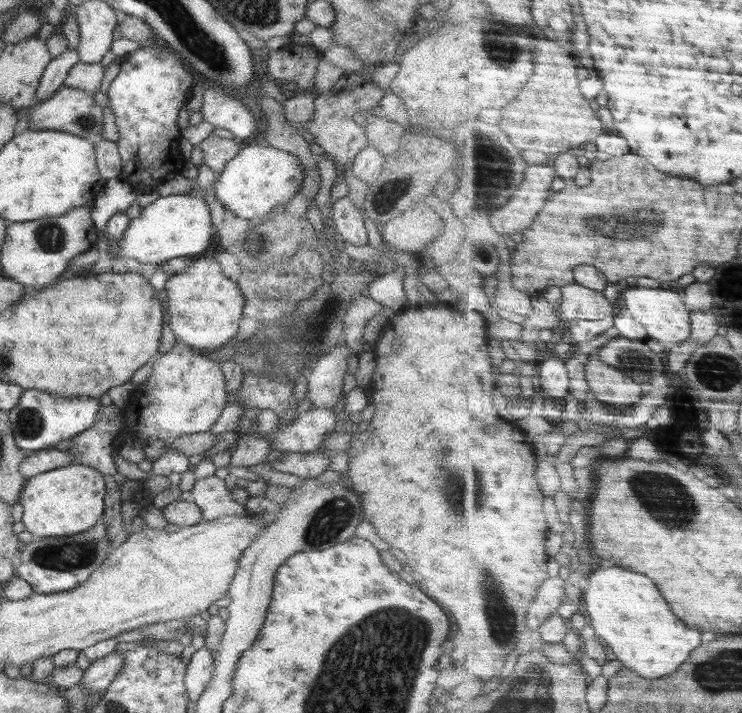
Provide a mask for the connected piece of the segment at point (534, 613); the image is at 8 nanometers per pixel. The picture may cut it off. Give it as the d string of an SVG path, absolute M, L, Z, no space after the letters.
M558 575L556 578L546 581L546 584L540 587L538 597L530 606L530 614L527 616L527 626L530 630L540 629L554 614L558 614L558 608L567 602L567 584L567 580Z

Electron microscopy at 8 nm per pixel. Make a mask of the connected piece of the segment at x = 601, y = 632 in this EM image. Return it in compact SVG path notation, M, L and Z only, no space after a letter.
M606 564L604 569L589 575L589 588L583 594L587 605L585 615L597 632L596 637L616 652L613 658L622 660L637 674L646 679L662 679L673 675L690 656L702 646L702 630L688 626L680 620L652 578Z

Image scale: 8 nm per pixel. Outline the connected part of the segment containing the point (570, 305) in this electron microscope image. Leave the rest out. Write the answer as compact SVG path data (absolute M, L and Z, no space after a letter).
M575 282L563 287L564 298L558 316L563 321L604 320L614 316L614 306L602 291Z

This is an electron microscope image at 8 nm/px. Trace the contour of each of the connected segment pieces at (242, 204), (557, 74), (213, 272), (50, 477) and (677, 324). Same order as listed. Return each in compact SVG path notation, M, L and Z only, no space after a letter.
M252 139L249 142L244 142L240 153L226 164L224 171L218 174L216 178L216 197L219 198L223 209L229 209L236 216L247 219L264 219L270 212L294 199L300 193L303 186L305 170L299 160L298 156L287 152L286 150L279 150L279 148L272 146L261 146L258 142Z
M542 62L536 64L536 74L528 82L528 86L524 86L522 94L514 100L514 104L508 106L508 110L506 110L506 118L510 122L502 124L502 128L512 134L510 138L516 142L518 148L522 148L522 150L544 150L548 154L558 156L571 151L572 148L582 150L586 143L594 143L600 134L604 134L605 125L600 120L598 111L596 112L590 106L590 100L582 94L578 76L580 74L576 74L576 66L558 66L558 64L542 64Z
M192 257L180 274L168 276L165 292L168 296L170 327L178 342L190 348L214 348L239 337L238 322L242 317L244 295L236 282L224 276L220 264L213 258Z
M73 463L62 468L54 468L26 479L19 500L23 506L21 521L25 530L37 539L76 536L90 530L102 518L104 494L104 476L94 467Z
M630 288L624 294L626 308L640 320L648 334L658 340L668 349L673 349L680 343L685 343L693 334L693 314L685 302L685 295L682 289L668 288Z

